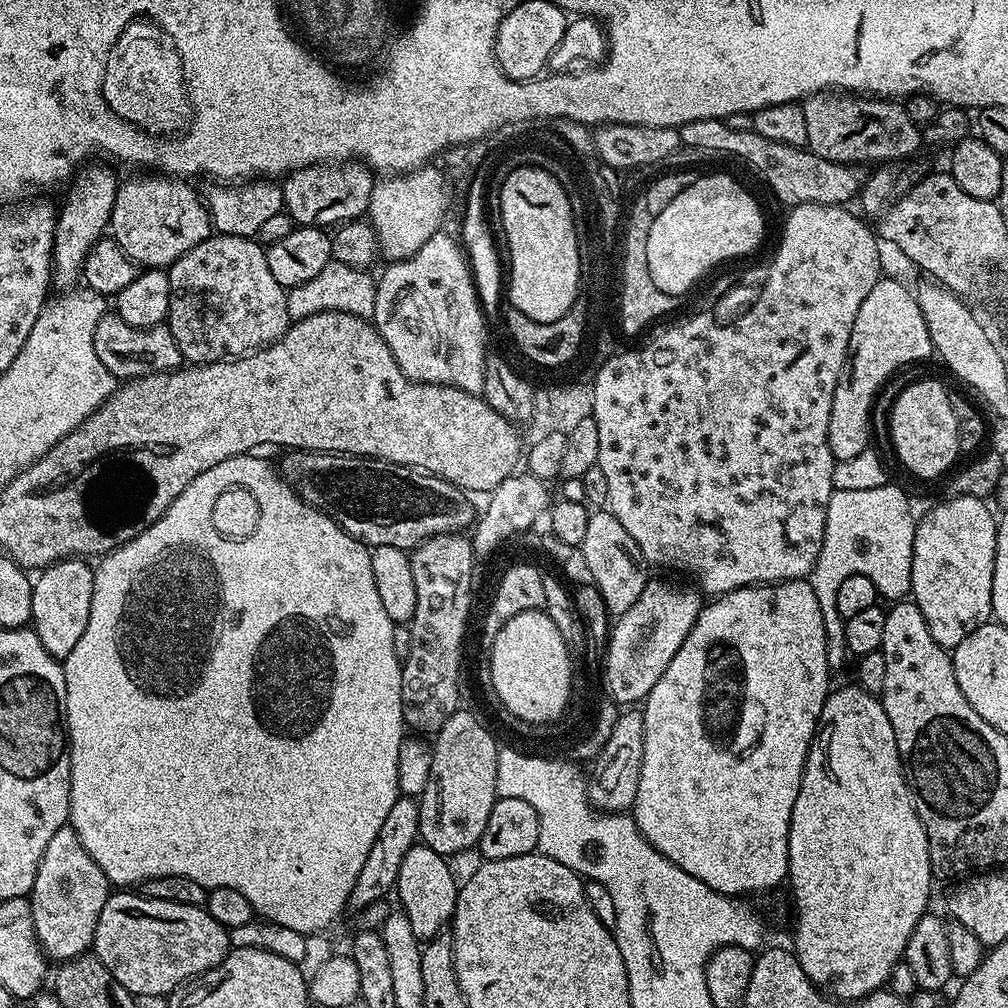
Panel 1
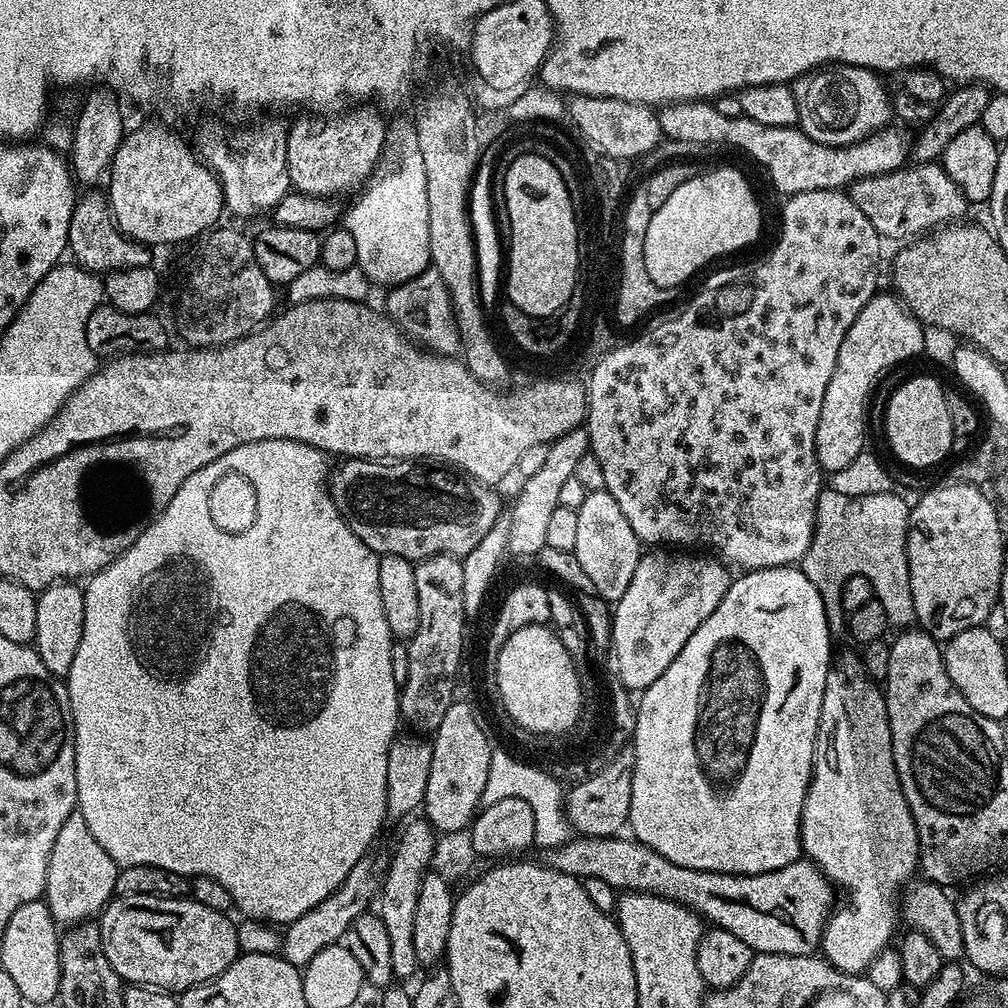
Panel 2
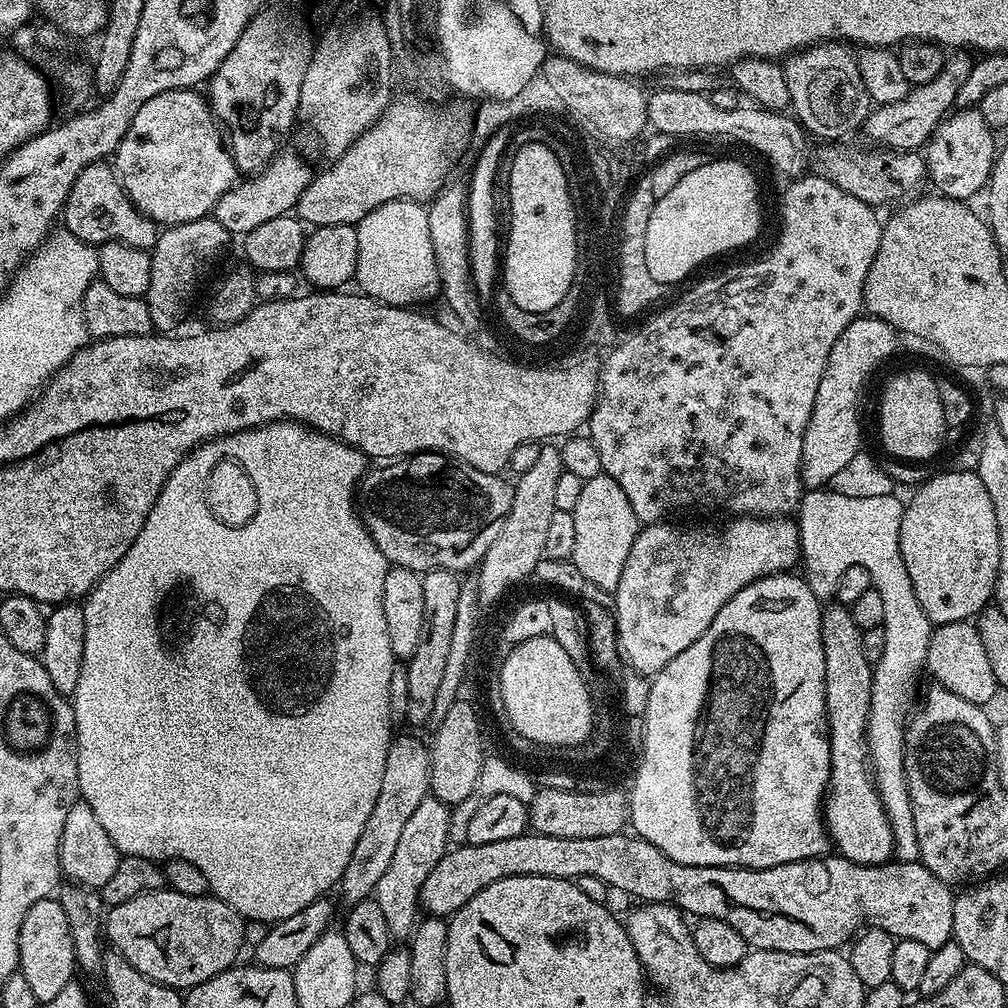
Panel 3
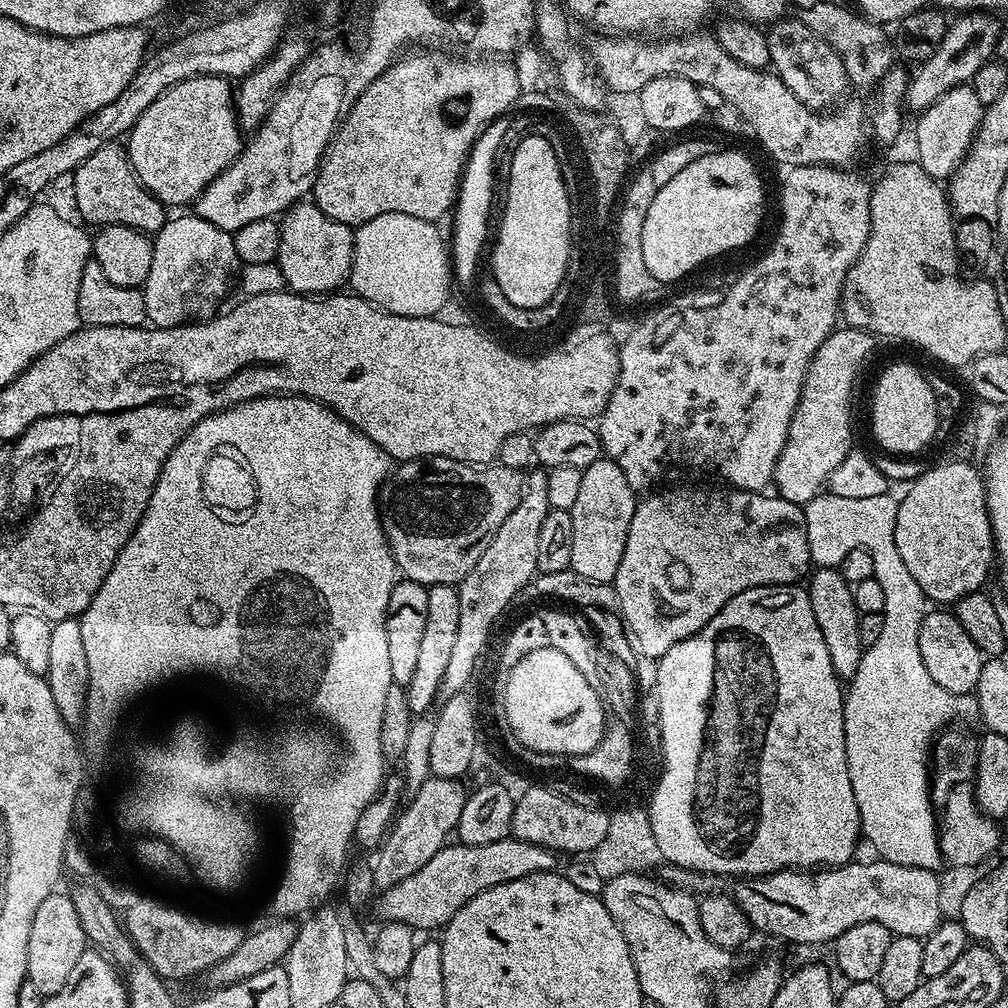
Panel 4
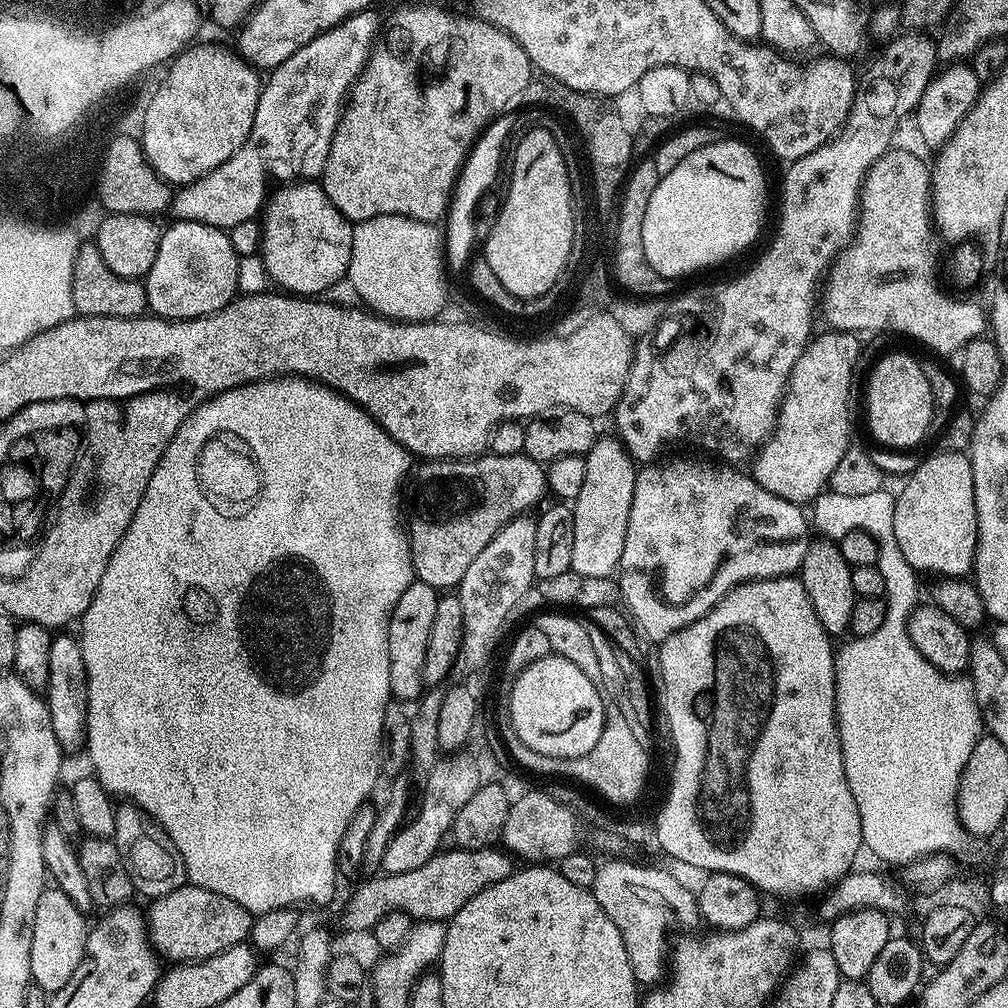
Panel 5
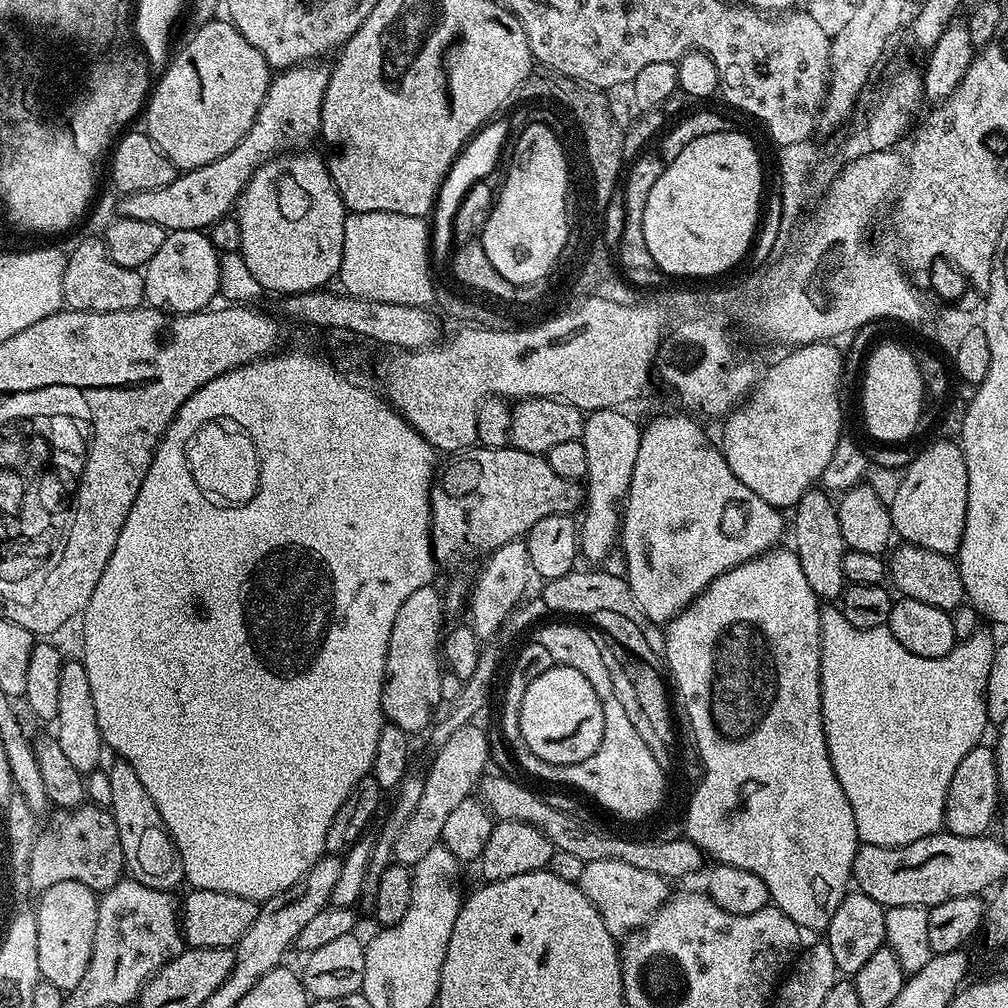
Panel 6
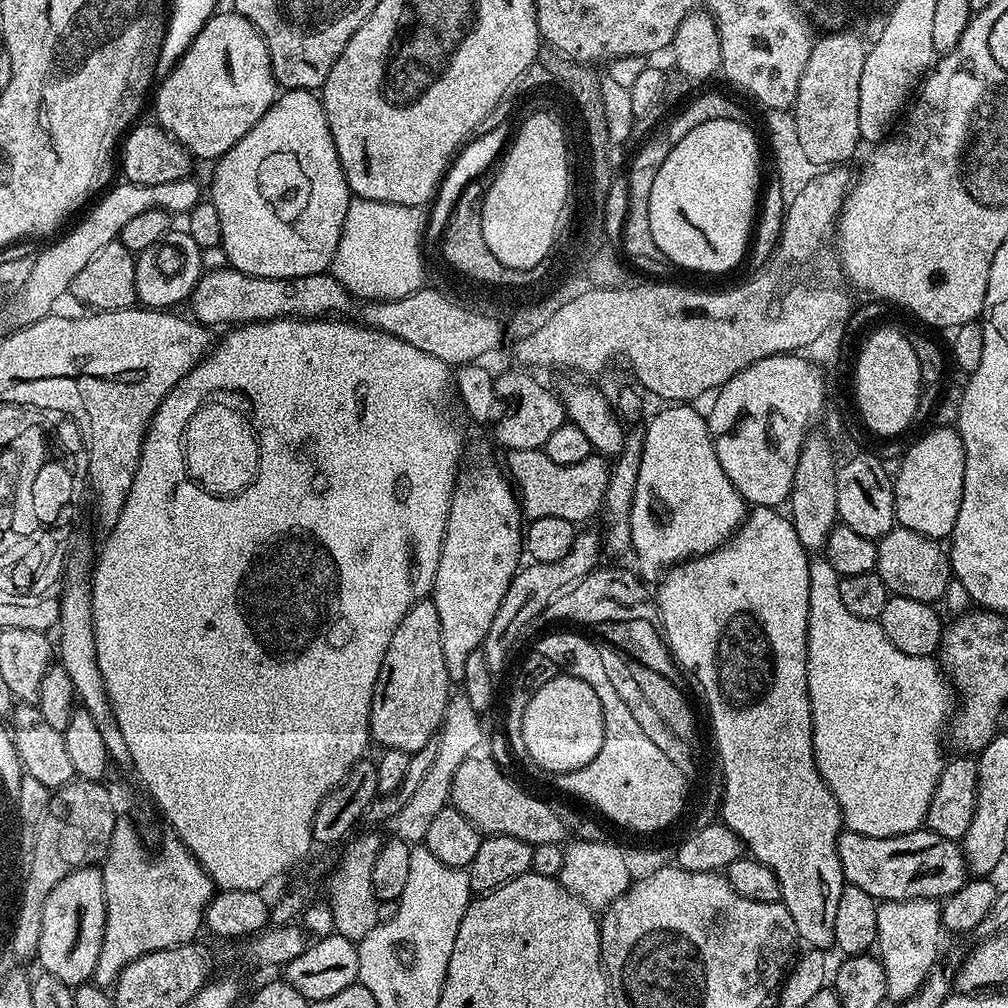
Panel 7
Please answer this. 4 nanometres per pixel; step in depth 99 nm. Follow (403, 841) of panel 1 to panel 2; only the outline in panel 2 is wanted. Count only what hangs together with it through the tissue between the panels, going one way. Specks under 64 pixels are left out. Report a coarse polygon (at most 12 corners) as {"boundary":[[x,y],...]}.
{"boundary":[[369,854],[330,898],[287,924],[284,960],[303,970],[341,943],[388,873]]}

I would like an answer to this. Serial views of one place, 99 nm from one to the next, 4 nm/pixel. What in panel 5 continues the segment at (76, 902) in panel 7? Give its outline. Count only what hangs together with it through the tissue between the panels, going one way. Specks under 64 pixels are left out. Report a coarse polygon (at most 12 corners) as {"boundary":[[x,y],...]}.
{"boundary":[[61,888],[34,910],[30,974],[62,990],[88,951],[89,921]]}

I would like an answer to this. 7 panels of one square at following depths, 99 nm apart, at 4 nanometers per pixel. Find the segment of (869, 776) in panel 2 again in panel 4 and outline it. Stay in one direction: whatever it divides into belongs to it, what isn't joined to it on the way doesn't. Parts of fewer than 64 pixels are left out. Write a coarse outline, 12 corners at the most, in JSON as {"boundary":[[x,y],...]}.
{"boundary":[[839,567],[807,577],[814,619],[841,681],[865,645],[852,585]]}

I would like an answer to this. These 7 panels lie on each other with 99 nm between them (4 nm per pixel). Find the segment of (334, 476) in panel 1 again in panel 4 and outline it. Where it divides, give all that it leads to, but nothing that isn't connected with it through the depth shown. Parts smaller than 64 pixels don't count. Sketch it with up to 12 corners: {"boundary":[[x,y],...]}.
{"boundary":[[445,456],[380,486],[399,575],[459,585],[524,476]]}

